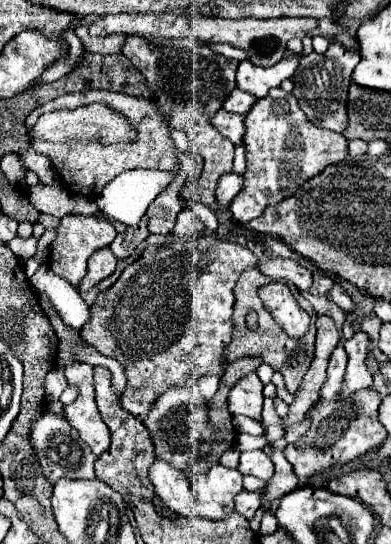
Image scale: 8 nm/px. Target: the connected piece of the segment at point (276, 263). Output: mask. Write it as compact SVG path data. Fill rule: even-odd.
M278 256L278 258L272 258L268 262L260 262L258 268L266 276L270 276L272 280L282 280L282 282L296 284L298 290L308 290L310 284L312 284L312 274L290 258Z

